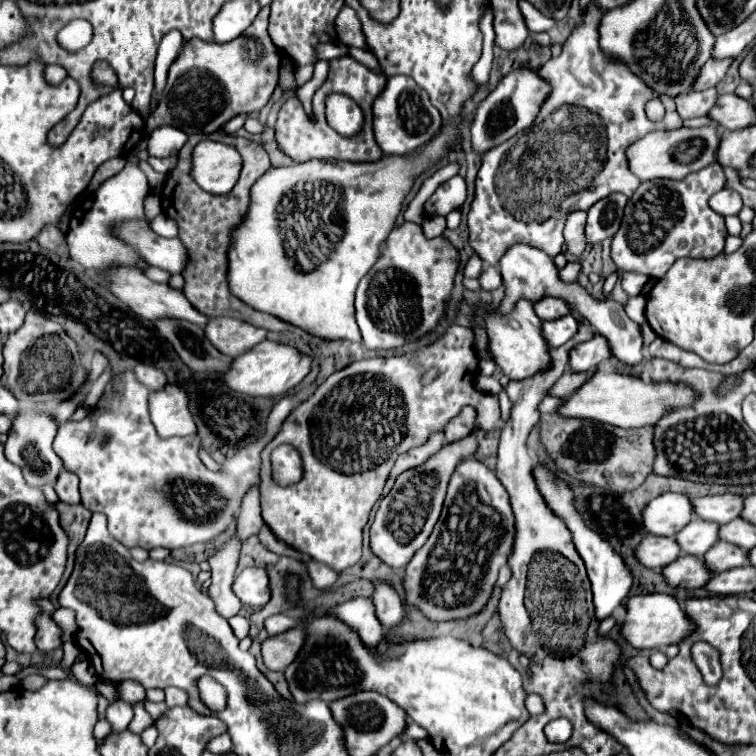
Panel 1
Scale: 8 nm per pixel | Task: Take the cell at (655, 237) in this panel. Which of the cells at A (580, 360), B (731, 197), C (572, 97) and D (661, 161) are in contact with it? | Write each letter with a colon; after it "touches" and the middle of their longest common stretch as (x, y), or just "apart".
A: apart
B: touches (711, 208)
C: touches (635, 191)
D: touches (680, 178)

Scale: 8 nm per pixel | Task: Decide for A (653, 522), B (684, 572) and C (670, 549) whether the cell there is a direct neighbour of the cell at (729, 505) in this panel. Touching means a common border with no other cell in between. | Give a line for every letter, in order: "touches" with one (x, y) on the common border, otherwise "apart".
A: touches (692, 506)
B: apart
C: apart

